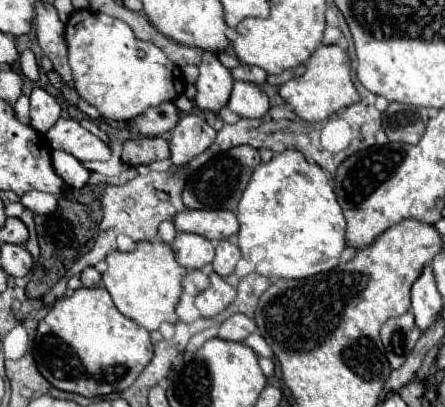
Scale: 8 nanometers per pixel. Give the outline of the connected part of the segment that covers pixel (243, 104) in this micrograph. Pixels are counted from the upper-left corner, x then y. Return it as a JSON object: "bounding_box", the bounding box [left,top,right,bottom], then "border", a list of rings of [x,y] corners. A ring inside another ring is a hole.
{"bounding_box":[228,82,270,118],"border":[[[234,82],[228,108],[240,118],[262,118],[268,112],[270,102],[258,84]]]}

